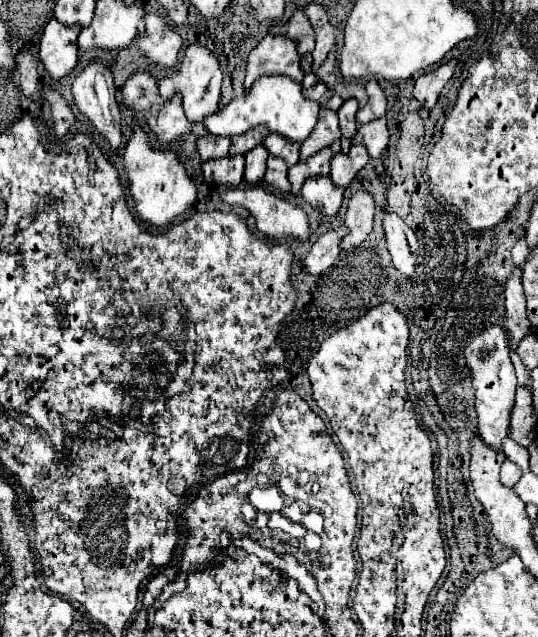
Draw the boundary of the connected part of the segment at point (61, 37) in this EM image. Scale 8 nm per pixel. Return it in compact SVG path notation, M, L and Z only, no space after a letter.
M51 19L41 37L41 61L53 79L69 75L77 63L79 25L65 25Z

